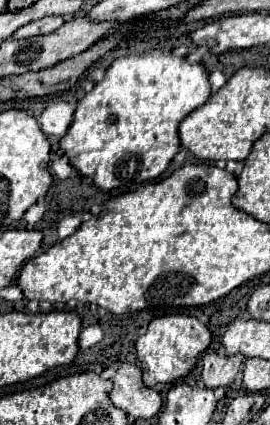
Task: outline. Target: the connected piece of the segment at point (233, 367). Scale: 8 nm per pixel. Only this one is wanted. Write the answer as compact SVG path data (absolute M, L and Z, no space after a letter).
M205 353L203 355L203 371L201 371L201 381L209 389L217 387L227 387L233 383L235 375L239 373L243 363L241 355L219 355L219 353Z

